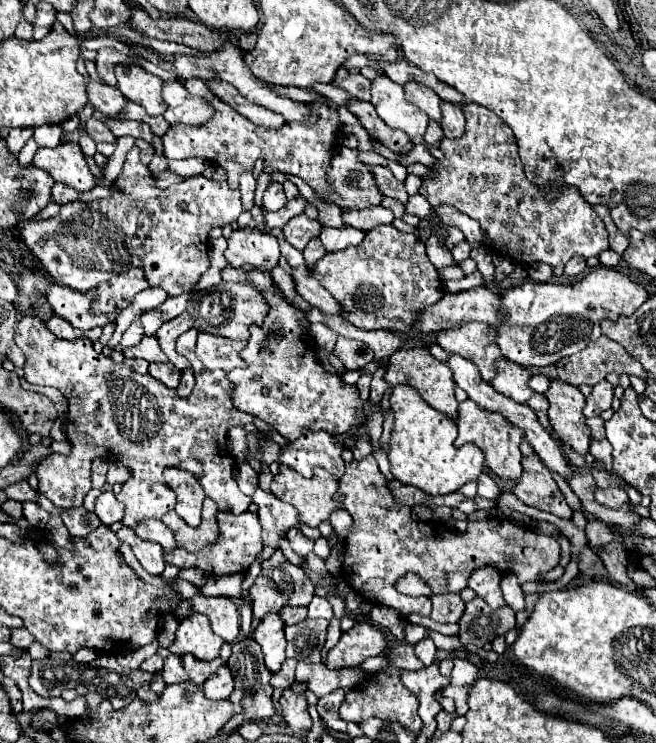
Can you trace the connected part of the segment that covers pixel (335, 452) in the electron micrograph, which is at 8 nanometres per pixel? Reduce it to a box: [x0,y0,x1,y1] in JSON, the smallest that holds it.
[278,430,344,478]

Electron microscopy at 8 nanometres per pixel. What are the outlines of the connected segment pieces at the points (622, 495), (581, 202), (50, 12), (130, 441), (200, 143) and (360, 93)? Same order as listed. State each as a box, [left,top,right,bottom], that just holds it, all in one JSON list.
[[594,488,628,508],[420,102,608,266],[32,2,56,40],[16,316,256,528],[162,80,338,192],[332,72,370,100]]

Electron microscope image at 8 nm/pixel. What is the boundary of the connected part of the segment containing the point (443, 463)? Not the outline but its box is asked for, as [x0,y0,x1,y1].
[388,386,484,494]

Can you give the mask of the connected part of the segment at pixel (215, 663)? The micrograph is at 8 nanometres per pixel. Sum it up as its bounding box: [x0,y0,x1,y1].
[180,654,224,686]

